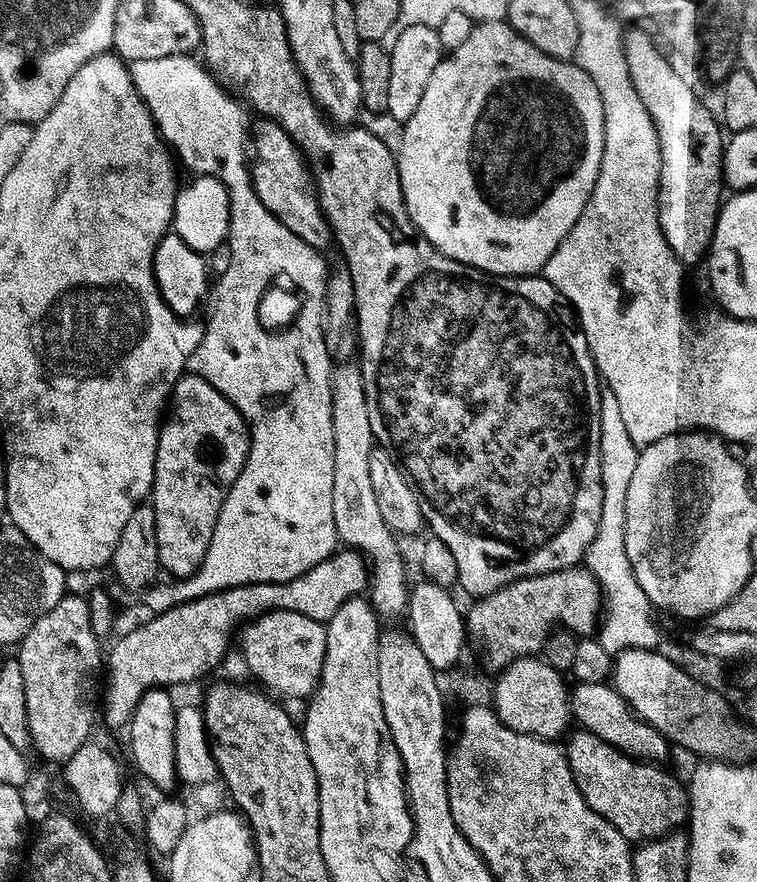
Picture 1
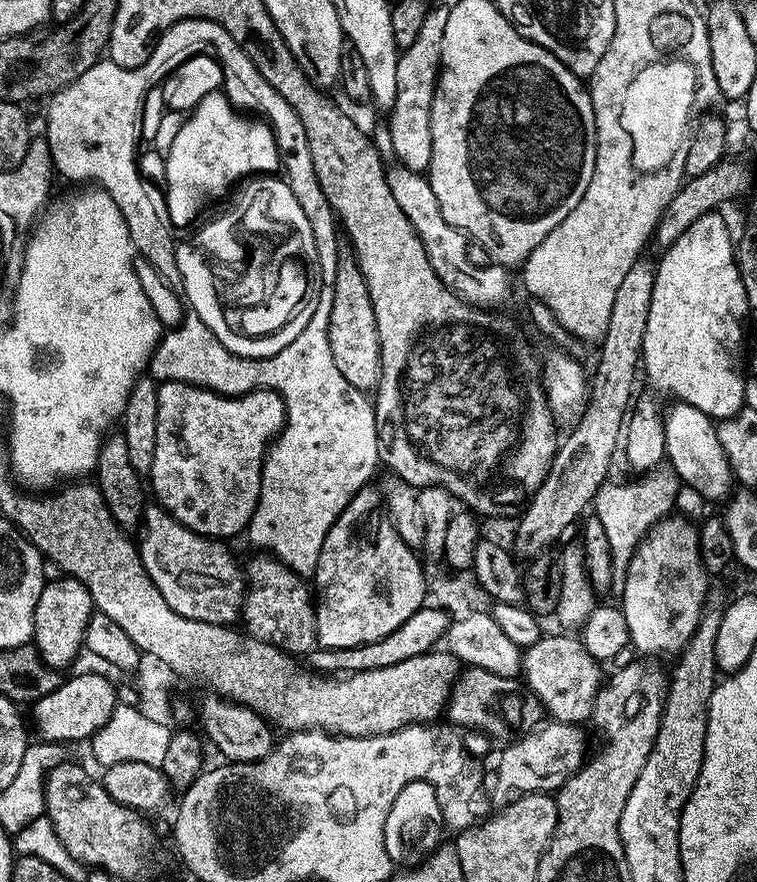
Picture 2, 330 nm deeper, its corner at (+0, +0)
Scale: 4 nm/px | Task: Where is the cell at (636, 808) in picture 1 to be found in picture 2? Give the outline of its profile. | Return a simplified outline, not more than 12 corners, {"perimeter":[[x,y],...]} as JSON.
{"perimeter":[[465,667],[446,716],[512,738],[541,723],[539,703],[507,676]]}

